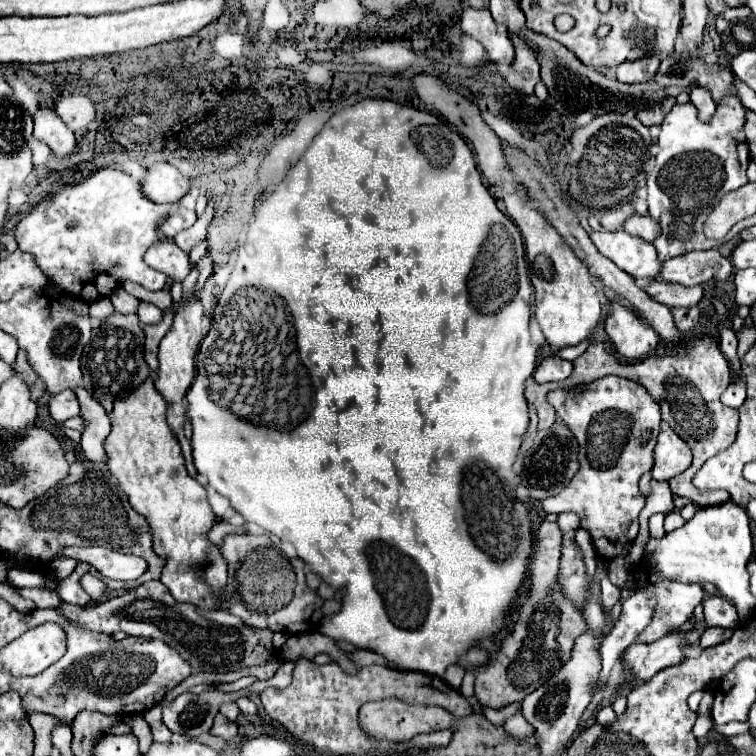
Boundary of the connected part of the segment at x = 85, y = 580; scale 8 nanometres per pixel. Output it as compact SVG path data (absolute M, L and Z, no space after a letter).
M84 574L82 580L80 580L80 584L82 584L82 588L84 588L96 602L104 598L104 592L106 592L104 582L100 582L98 578L94 578L92 574Z

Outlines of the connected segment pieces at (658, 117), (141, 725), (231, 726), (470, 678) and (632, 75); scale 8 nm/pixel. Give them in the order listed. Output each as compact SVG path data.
M666 98L662 100L662 104L654 104L650 108L644 108L638 112L638 120L644 124L644 126L652 126L652 124L660 124L664 120L664 116L668 114L668 110L672 108L676 100L674 98Z
M142 714L130 716L130 718L128 718L128 724L130 724L130 728L132 728L132 734L136 734L138 740L140 740L140 750L142 750L142 754L146 754L148 748L150 748L150 744L152 744L152 740L150 740L150 726L148 726L146 720L142 718Z
M218 714L218 716L214 718L214 726L212 726L210 734L214 734L214 736L230 742L230 740L234 740L234 738L238 736L238 726L236 726L234 722L230 722L228 718L224 718L222 714Z
M465 671L463 681L458 689L460 694L465 698L471 697L474 695L474 682L475 675L473 671Z
M646 56L646 58L634 60L634 62L624 62L618 66L618 80L626 82L626 84L646 82L656 74L658 66L660 66L658 56Z

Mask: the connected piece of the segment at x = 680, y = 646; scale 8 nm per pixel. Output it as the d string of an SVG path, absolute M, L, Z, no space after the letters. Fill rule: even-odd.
M672 632L652 644L632 644L624 652L624 664L638 682L650 680L656 672L680 664L688 648L686 632Z

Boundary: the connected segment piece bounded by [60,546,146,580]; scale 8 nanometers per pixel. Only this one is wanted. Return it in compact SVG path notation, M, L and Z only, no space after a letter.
M64 548L61 557L78 558L94 566L110 580L138 580L146 572L146 562L134 554L120 554L110 548Z

